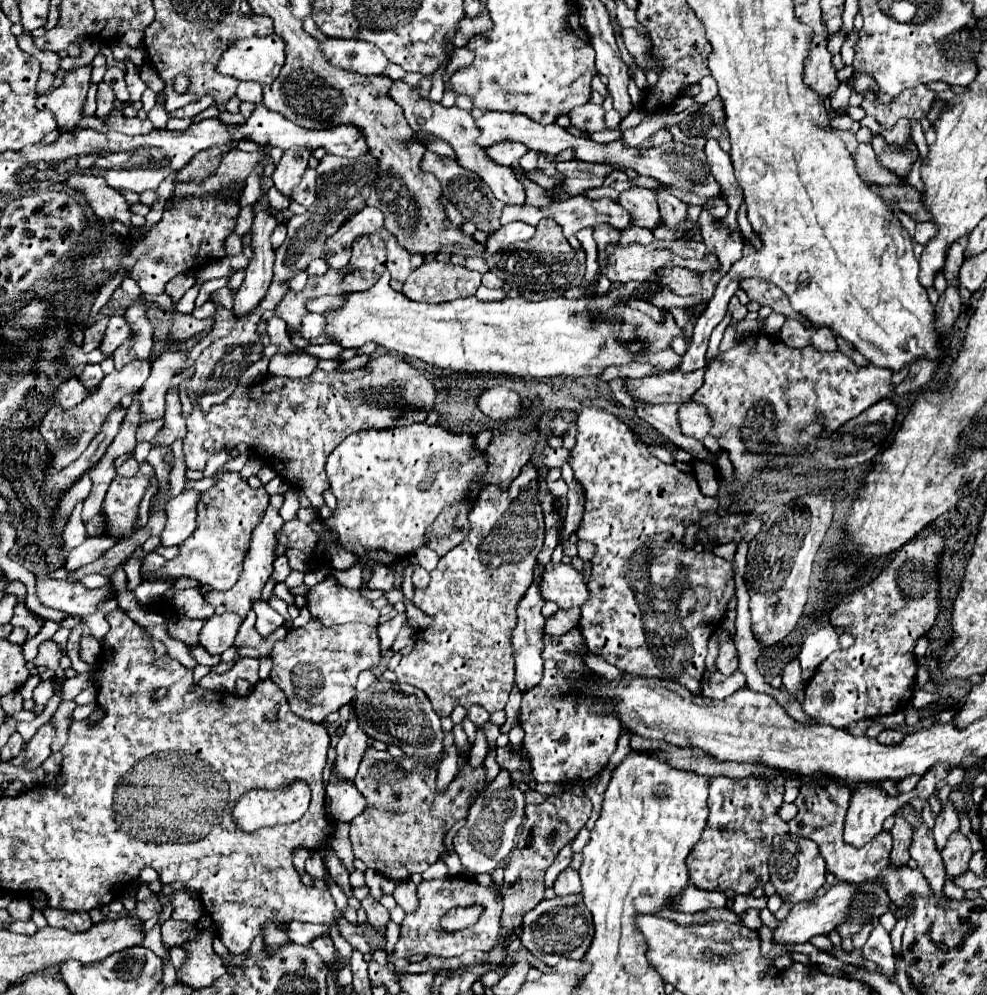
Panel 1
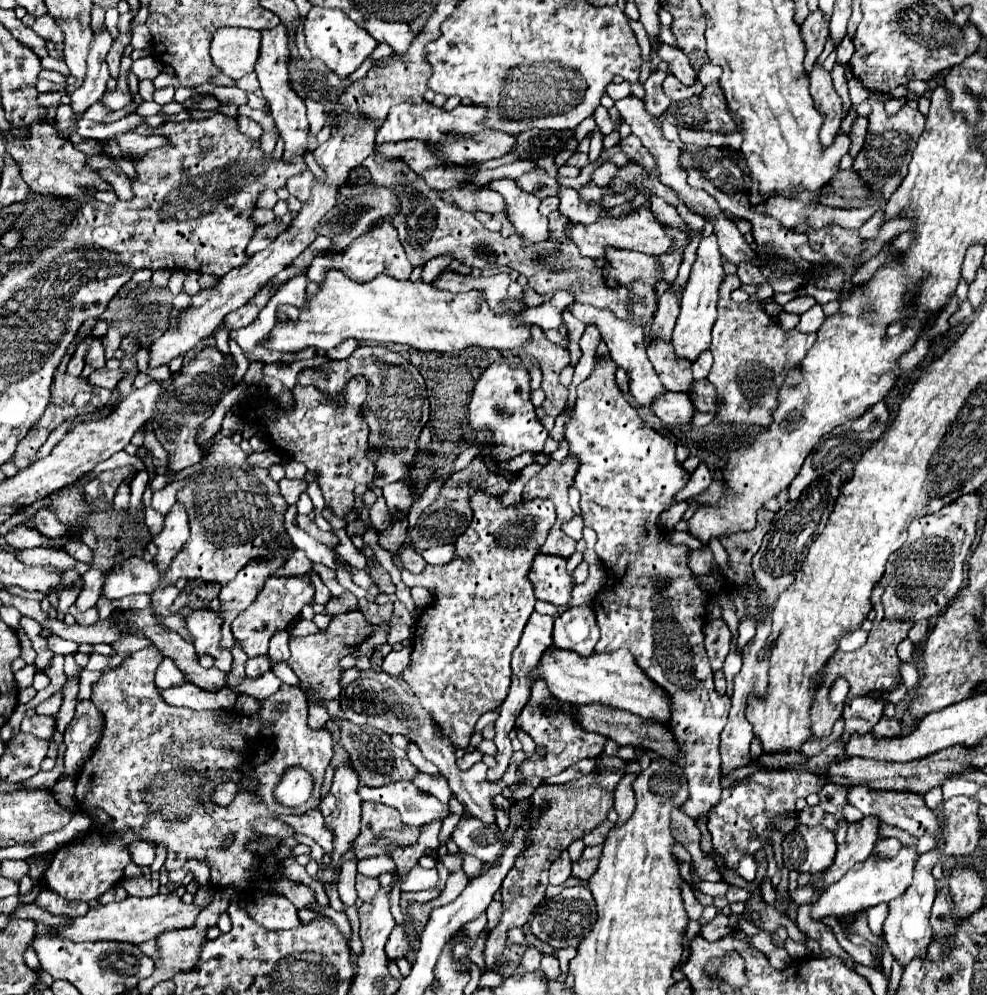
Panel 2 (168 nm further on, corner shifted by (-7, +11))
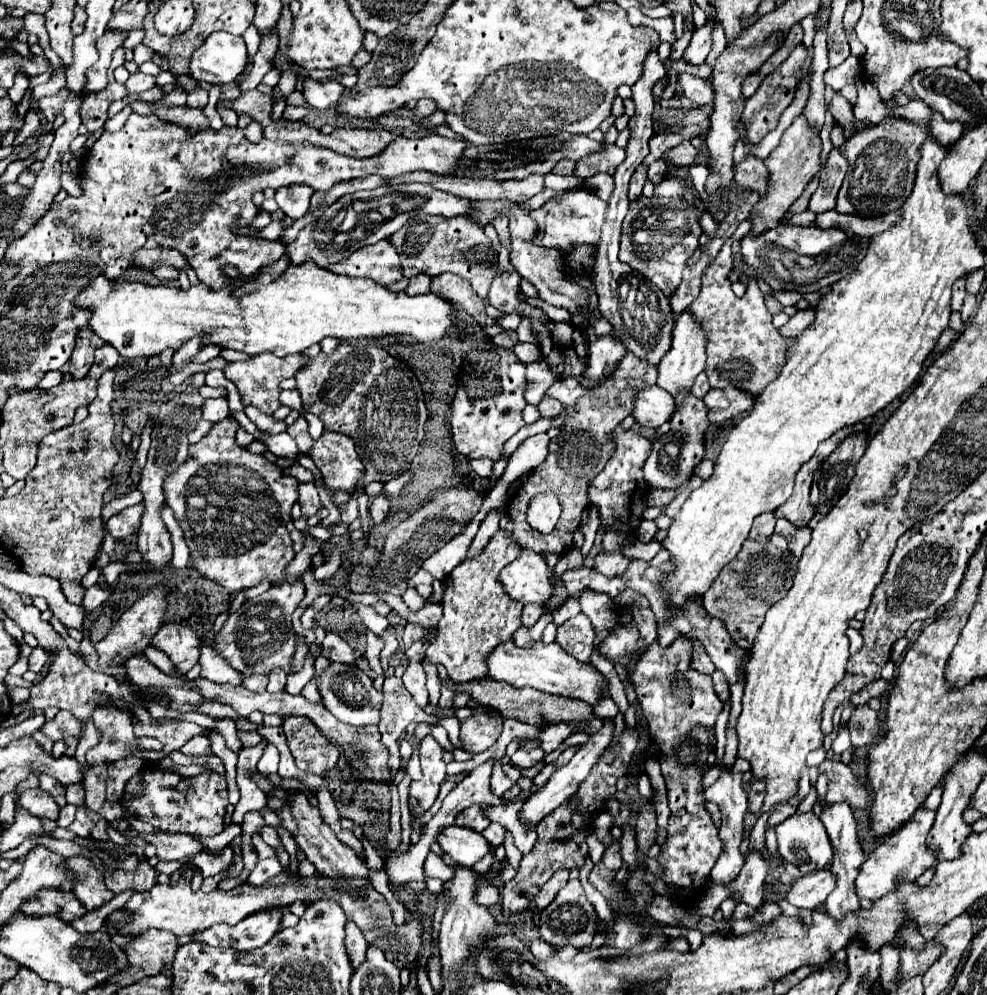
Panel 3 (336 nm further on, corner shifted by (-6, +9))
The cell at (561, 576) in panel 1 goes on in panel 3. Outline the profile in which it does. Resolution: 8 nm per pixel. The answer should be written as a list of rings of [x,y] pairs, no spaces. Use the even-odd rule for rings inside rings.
[[[522,548],[522,556],[512,560],[500,572],[498,580],[502,580],[502,586],[512,600],[518,600],[520,604],[544,604],[552,594],[550,572],[552,570],[542,554]]]

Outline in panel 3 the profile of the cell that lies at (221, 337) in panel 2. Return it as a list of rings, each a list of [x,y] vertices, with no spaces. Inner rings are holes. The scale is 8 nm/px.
[[[248,406],[244,409],[244,412],[263,431],[271,434],[279,434],[287,430],[287,425],[284,421],[276,420],[273,416],[268,416],[260,412],[256,407]]]

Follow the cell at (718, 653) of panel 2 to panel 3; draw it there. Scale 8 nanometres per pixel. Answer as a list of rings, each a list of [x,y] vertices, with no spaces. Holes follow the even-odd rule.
[[[694,642],[692,646],[694,646],[694,650],[692,650],[690,668],[698,670],[698,672],[704,672],[704,674],[712,674],[716,668],[714,668],[710,656],[706,656],[706,650],[702,648],[702,642]]]

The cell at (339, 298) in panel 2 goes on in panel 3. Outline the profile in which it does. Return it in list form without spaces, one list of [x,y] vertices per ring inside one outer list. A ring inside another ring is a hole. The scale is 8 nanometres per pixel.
[[[310,260],[300,266],[290,264],[282,276],[242,296],[234,296],[234,292],[244,284],[254,282],[254,276],[238,276],[234,266],[226,266],[224,274],[232,284],[218,290],[202,282],[188,290],[182,290],[180,286],[116,282],[100,274],[76,296],[76,304],[78,308],[92,312],[88,328],[128,360],[150,358],[162,354],[166,348],[176,352],[182,342],[200,334],[206,334],[202,340],[204,346],[218,344],[220,348],[238,350],[250,356],[268,350],[282,358],[298,354],[326,336],[350,340],[410,334],[420,342],[434,342],[454,328],[450,304],[436,294],[406,296],[404,292],[390,292],[366,278],[332,274]]]

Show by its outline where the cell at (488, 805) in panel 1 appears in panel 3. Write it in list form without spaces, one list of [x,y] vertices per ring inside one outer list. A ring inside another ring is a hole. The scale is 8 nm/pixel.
[[[446,826],[436,842],[456,864],[464,864],[466,868],[472,868],[490,850],[490,844],[482,834],[460,826]]]

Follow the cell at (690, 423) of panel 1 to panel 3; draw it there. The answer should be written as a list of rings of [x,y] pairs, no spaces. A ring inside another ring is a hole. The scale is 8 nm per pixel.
[[[654,386],[654,388],[644,388],[634,396],[634,410],[632,416],[634,420],[644,426],[644,428],[658,428],[664,422],[672,418],[674,412],[674,400],[672,396]]]

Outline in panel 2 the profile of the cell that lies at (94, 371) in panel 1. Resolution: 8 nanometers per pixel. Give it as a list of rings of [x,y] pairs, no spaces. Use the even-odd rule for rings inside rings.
[[[95,340],[85,356],[85,368],[83,368],[83,378],[87,378],[91,372],[99,370],[99,368],[105,368],[105,352],[103,352],[103,346],[99,340]]]

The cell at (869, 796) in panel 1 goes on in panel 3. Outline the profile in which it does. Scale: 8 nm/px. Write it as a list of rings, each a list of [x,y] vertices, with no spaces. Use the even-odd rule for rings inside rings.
[[[818,870],[794,880],[786,894],[786,900],[796,908],[814,910],[826,902],[828,894],[834,888],[836,888],[834,874],[830,870]]]

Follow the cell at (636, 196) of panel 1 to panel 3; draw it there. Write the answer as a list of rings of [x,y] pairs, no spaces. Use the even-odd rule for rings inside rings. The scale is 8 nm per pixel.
[[[606,144],[602,152],[594,152],[594,156],[586,156],[586,160],[578,160],[574,168],[574,176],[590,178],[598,172],[614,174],[614,170],[624,162],[626,152],[624,148],[618,148],[616,144]]]

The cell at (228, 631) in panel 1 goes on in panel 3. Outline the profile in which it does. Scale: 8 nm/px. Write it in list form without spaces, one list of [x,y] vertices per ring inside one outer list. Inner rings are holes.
[[[164,624],[150,640],[150,646],[162,650],[174,662],[176,674],[186,674],[198,664],[200,638],[184,624]]]

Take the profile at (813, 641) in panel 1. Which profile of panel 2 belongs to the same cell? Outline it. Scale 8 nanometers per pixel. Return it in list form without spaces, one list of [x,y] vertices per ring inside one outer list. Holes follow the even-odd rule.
[[[853,630],[851,634],[843,634],[843,638],[839,638],[839,650],[843,650],[843,652],[857,650],[865,644],[865,640],[867,640],[867,632]]]

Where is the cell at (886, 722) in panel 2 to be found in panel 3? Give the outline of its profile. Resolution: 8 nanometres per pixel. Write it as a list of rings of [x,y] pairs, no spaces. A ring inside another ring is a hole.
[[[868,704],[856,706],[852,716],[850,716],[848,730],[850,730],[850,736],[852,736],[852,746],[854,748],[872,746],[880,738],[878,714]]]

